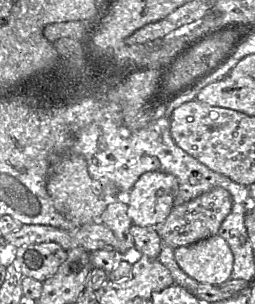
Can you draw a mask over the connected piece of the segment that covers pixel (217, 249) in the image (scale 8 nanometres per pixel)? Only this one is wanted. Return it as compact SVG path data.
M215 235L175 249L179 268L204 285L219 285L230 279L234 257L228 243Z

